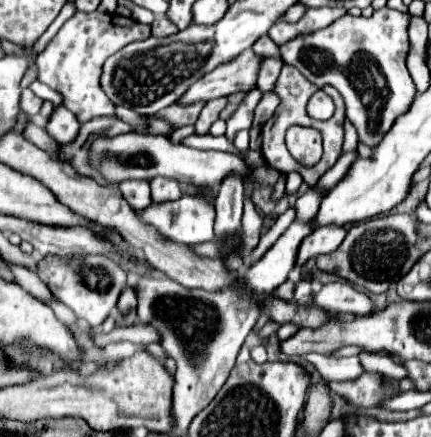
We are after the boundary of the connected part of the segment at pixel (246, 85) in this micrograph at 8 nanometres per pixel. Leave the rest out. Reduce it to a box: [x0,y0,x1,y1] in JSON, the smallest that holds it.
[178,51,260,105]

